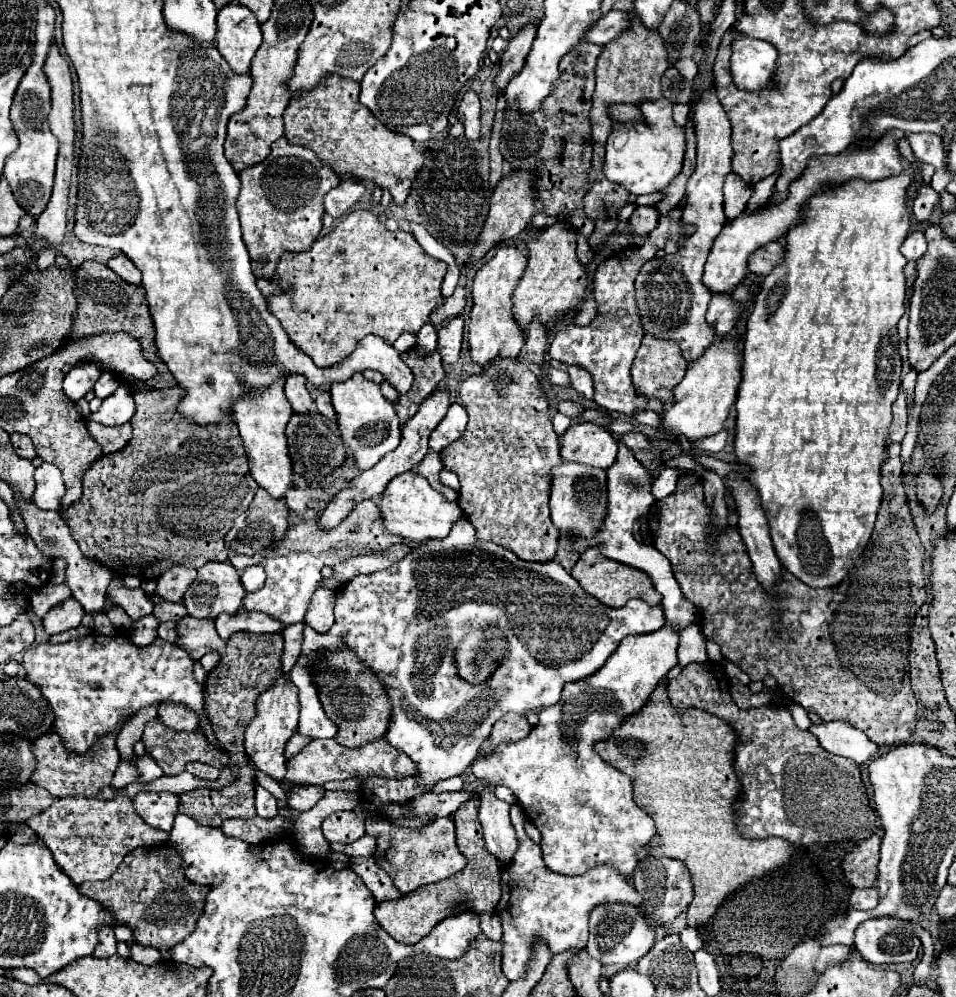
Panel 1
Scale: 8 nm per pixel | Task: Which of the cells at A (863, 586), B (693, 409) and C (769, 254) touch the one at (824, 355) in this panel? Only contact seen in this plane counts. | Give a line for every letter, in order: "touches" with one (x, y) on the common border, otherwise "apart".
A: touches (865, 546)
B: touches (742, 369)
C: touches (780, 263)

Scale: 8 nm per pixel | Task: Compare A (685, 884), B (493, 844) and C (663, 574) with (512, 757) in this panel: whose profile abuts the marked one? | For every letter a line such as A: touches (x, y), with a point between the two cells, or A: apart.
A: touches (634, 871)
B: touches (487, 786)
C: touches (671, 628)

